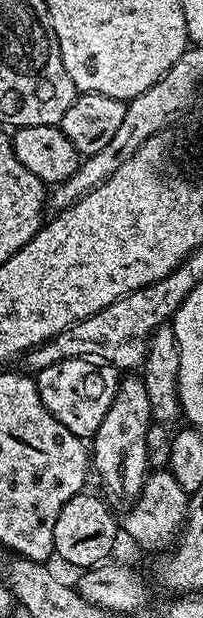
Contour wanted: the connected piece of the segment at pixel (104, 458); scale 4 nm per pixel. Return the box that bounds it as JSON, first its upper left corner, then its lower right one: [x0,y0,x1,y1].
[92,377,151,500]

